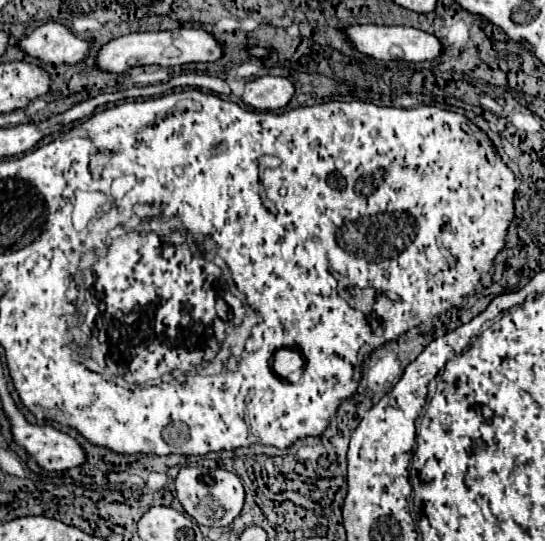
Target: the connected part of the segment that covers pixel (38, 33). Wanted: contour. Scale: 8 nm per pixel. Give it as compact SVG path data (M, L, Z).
M54 21L32 29L32 33L18 39L16 45L26 55L50 65L74 65L78 61L84 61L86 53L90 51L88 41L78 39L68 27Z

